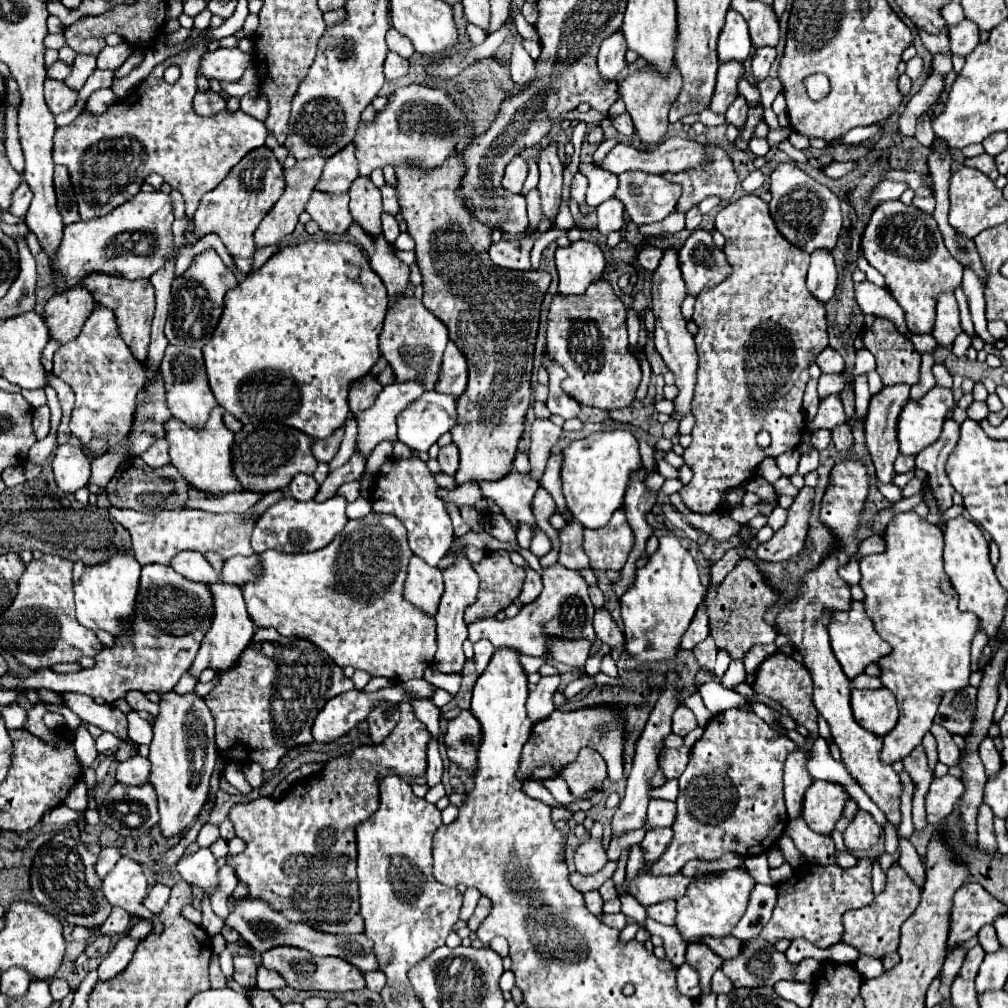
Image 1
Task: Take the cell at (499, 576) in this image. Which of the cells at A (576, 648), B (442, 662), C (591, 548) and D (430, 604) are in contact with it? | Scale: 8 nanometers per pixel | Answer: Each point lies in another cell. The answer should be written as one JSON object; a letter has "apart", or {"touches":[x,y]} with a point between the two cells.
{"A":"apart","B":{"touches":[476,595]},"C":"apart","D":"apart"}

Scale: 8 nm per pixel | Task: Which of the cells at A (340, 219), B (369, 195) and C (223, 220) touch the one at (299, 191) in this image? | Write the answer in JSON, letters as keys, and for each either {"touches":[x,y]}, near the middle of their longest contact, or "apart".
{"A":{"touches":[308,199]},"B":"apart","C":{"touches":[270,209]}}

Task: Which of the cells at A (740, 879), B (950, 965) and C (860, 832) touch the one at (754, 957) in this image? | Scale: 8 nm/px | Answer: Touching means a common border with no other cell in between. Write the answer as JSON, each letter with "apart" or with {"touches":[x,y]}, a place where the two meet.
{"A":"apart","B":"apart","C":"apart"}

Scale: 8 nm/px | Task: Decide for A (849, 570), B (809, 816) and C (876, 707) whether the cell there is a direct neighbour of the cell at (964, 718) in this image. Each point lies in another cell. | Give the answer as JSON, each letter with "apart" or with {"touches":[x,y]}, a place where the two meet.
{"A":"apart","B":"apart","C":"apart"}

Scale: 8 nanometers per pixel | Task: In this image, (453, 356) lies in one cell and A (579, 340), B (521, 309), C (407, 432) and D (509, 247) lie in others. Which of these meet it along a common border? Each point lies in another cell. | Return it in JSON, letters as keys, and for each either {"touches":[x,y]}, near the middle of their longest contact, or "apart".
{"A":"apart","B":{"touches":[466,362]},"C":{"touches":[446,393]},"D":"apart"}

